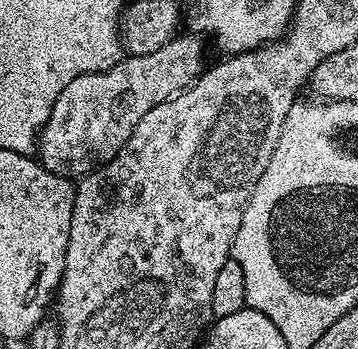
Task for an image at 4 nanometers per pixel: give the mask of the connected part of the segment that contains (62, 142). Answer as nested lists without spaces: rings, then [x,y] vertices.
[[[179,34],[160,50],[152,50],[152,54],[127,55],[108,70],[72,78],[60,90],[52,114],[38,136],[36,156],[42,167],[63,178],[81,178],[107,164],[132,138],[140,118],[152,106],[185,92],[202,75],[201,42],[197,35]]]

